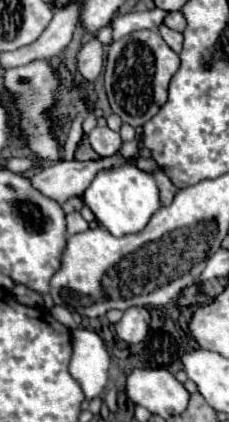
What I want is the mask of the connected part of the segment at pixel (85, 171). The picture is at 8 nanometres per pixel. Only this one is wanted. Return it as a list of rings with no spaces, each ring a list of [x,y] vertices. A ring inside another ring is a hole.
[[[120,156],[102,158],[98,162],[76,162],[76,160],[60,160],[58,164],[40,170],[38,174],[30,176],[32,186],[42,192],[46,198],[64,204],[74,196],[82,196],[96,172],[104,170],[104,166],[116,166],[124,162]]]

